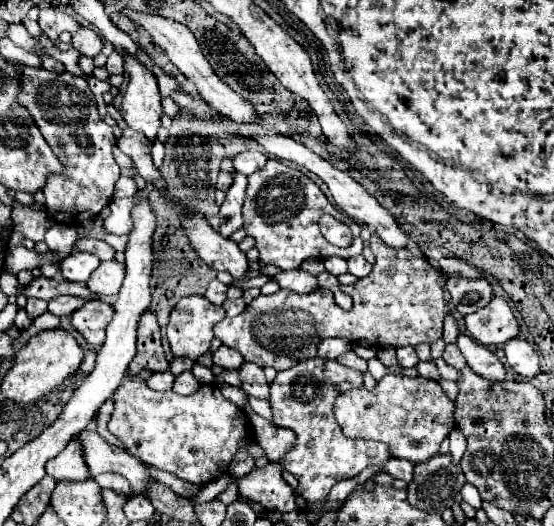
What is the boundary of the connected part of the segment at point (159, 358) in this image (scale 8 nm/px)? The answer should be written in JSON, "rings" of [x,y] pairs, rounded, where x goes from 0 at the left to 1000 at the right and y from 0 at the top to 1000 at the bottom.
{"rings":[[[269,589],[258,593],[247,616],[247,673],[233,692],[233,715],[244,715],[258,700],[273,700],[280,707],[298,707],[305,700],[305,688],[291,658],[283,605]]]}

